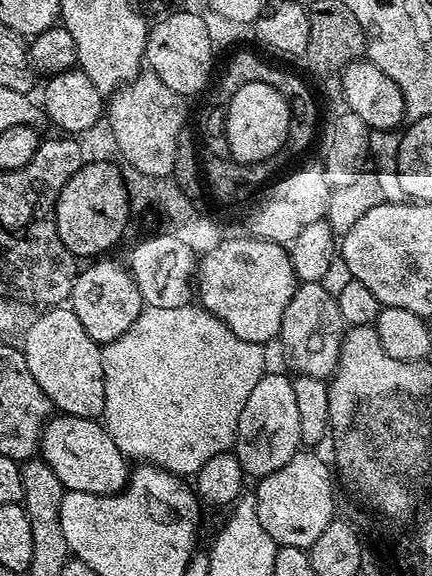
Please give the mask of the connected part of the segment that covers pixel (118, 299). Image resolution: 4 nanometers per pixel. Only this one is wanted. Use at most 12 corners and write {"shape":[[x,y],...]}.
{"shape":[[113,256],[78,269],[68,305],[87,336],[114,342],[141,293]]}

